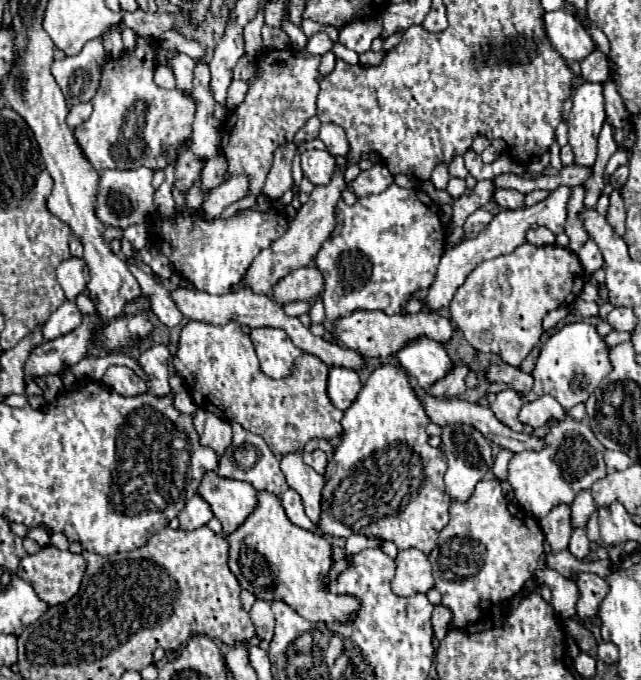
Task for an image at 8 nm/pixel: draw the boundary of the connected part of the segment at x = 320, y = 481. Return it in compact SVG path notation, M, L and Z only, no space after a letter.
M292 452L286 454L282 458L282 472L286 476L286 482L292 490L296 490L302 498L306 516L318 524L318 516L320 516L320 492L324 486L324 476L316 474L308 464L304 464L302 454Z

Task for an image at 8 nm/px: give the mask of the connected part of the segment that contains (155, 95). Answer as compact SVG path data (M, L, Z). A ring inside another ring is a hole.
M138 36L136 48L122 52L118 58L108 58L102 68L102 80L96 96L92 98L92 116L74 130L76 142L84 152L86 160L102 172L106 168L132 170L146 166L150 170L164 170L168 164L176 164L176 158L186 146L192 144L192 122L196 114L196 102L184 94L180 88L160 88L154 82L154 72L158 66L158 40L146 40Z

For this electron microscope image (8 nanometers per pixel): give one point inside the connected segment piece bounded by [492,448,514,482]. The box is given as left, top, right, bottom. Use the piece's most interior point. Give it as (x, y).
(503, 457)

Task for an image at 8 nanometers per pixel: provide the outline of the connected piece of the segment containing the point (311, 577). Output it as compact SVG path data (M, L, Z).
M258 492L258 504L238 530L226 536L230 544L230 570L238 578L240 586L250 590L256 598L284 600L298 614L312 622L346 622L358 608L354 596L336 596L322 586L320 576L328 572L332 564L330 540L326 536L312 534L294 526L280 504L276 494Z

